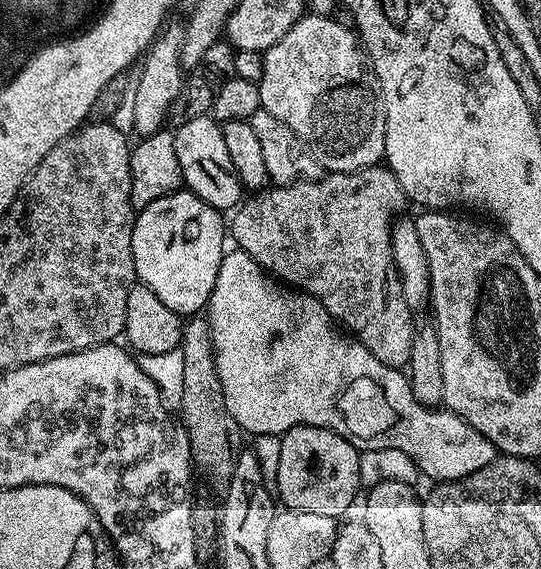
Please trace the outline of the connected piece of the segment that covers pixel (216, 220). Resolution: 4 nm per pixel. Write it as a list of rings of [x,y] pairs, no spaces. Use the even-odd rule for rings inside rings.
[[[181,189],[175,191],[172,195],[166,197],[158,197],[158,201],[150,201],[150,205],[139,208],[138,214],[135,216],[132,224],[132,248],[134,249],[134,269],[136,270],[136,278],[139,282],[147,285],[151,291],[162,301],[162,305],[174,309],[174,313],[178,313],[182,317],[192,317],[197,313],[203,312],[208,306],[208,299],[212,295],[214,289],[214,281],[218,281],[218,269],[222,265],[226,254],[226,246],[224,247],[224,235],[226,239],[226,219],[221,212],[215,207],[206,205],[206,201],[202,201],[193,191]]]

